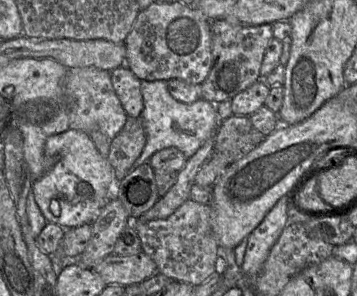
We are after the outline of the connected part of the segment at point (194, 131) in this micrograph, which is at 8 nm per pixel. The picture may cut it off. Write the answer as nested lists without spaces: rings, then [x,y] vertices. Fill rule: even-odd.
[[[162,80],[141,81],[140,89],[144,109],[140,117],[146,132],[146,144],[141,155],[134,162],[133,168],[149,164],[149,159],[154,153],[170,147],[177,148],[187,158],[190,158],[206,140],[217,135],[223,121],[217,113],[216,104],[202,98],[193,103],[177,101],[169,93],[167,82]]]

